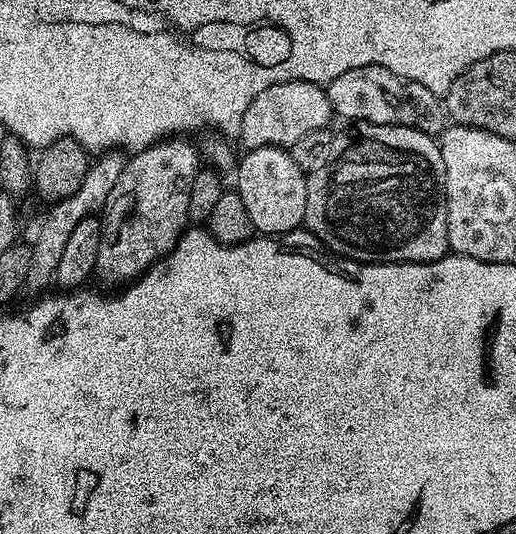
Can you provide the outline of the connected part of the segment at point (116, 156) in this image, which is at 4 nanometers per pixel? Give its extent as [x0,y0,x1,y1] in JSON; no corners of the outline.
[25,150,126,289]

